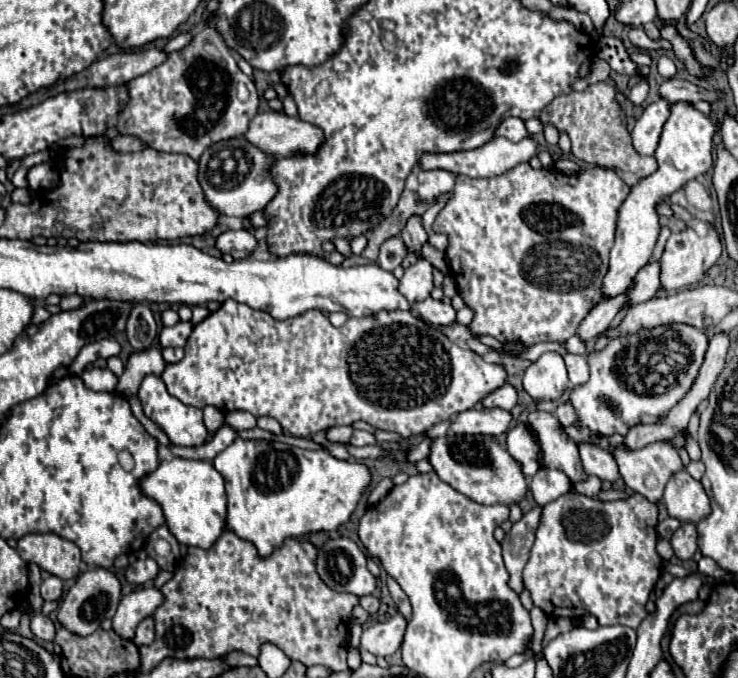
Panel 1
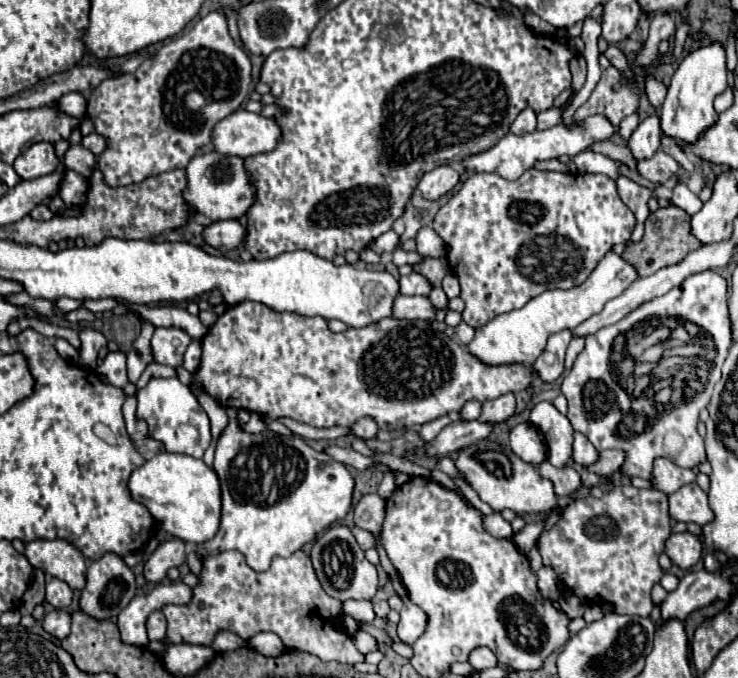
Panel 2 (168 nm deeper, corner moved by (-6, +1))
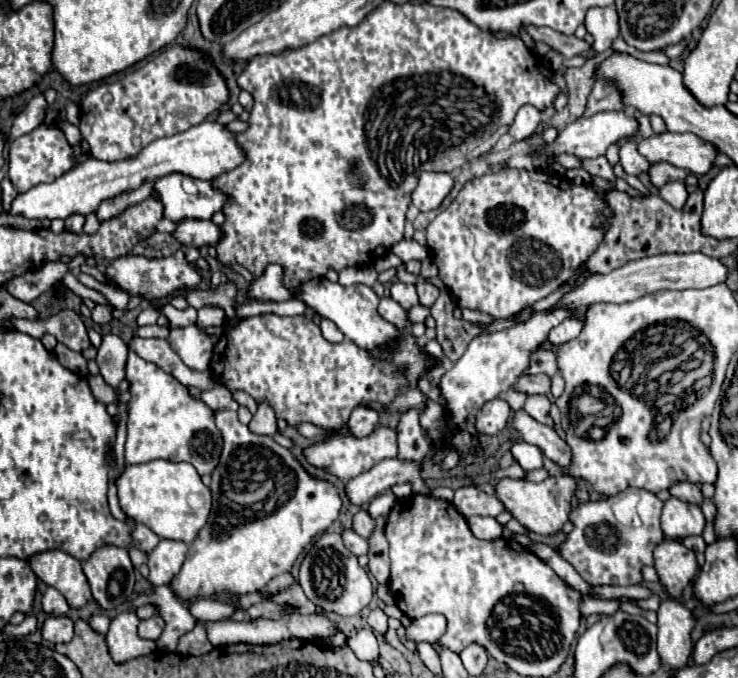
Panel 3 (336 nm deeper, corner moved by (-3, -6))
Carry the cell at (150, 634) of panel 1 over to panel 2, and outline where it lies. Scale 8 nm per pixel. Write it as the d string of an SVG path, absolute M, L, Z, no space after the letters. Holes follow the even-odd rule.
M155 611L149 615L147 619L147 635L151 641L161 641L165 637L165 631L167 631L167 621L165 621L165 615L161 611Z

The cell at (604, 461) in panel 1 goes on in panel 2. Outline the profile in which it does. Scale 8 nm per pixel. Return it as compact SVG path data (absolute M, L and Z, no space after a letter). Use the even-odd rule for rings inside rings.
M575 433L573 459L583 467L589 467L599 459L599 451L591 445L591 441L587 441L587 437L583 437L583 433Z

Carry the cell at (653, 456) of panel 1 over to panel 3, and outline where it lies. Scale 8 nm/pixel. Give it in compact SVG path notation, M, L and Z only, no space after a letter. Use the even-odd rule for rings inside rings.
M688 482L674 484L674 486L670 488L670 494L672 494L672 496L676 496L678 500L682 500L682 502L696 504L696 506L700 506L700 504L702 504L702 500L704 500L704 496L702 496L700 488L698 488L696 484L688 484Z

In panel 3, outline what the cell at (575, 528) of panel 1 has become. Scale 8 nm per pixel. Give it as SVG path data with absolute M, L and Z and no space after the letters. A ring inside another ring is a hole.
M648 490L642 492L640 496L642 526L630 528L614 518L612 500L614 498L604 498L604 500L584 502L572 508L570 522L574 524L574 530L568 534L568 540L562 544L560 556L568 560L588 584L616 584L616 586L640 584L642 566L652 566L654 562L652 552L664 540L664 534L660 530L660 514L664 502Z

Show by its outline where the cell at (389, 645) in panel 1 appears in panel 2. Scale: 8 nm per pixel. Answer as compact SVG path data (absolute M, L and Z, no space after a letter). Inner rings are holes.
M405 601L403 609L401 609L401 621L397 625L397 637L403 643L413 645L423 635L425 623L427 623L427 615L417 605Z

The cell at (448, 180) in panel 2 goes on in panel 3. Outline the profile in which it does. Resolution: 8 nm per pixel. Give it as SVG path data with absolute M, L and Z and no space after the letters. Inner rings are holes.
M422 172L412 192L412 204L422 212L436 210L454 188L454 180L444 172Z

